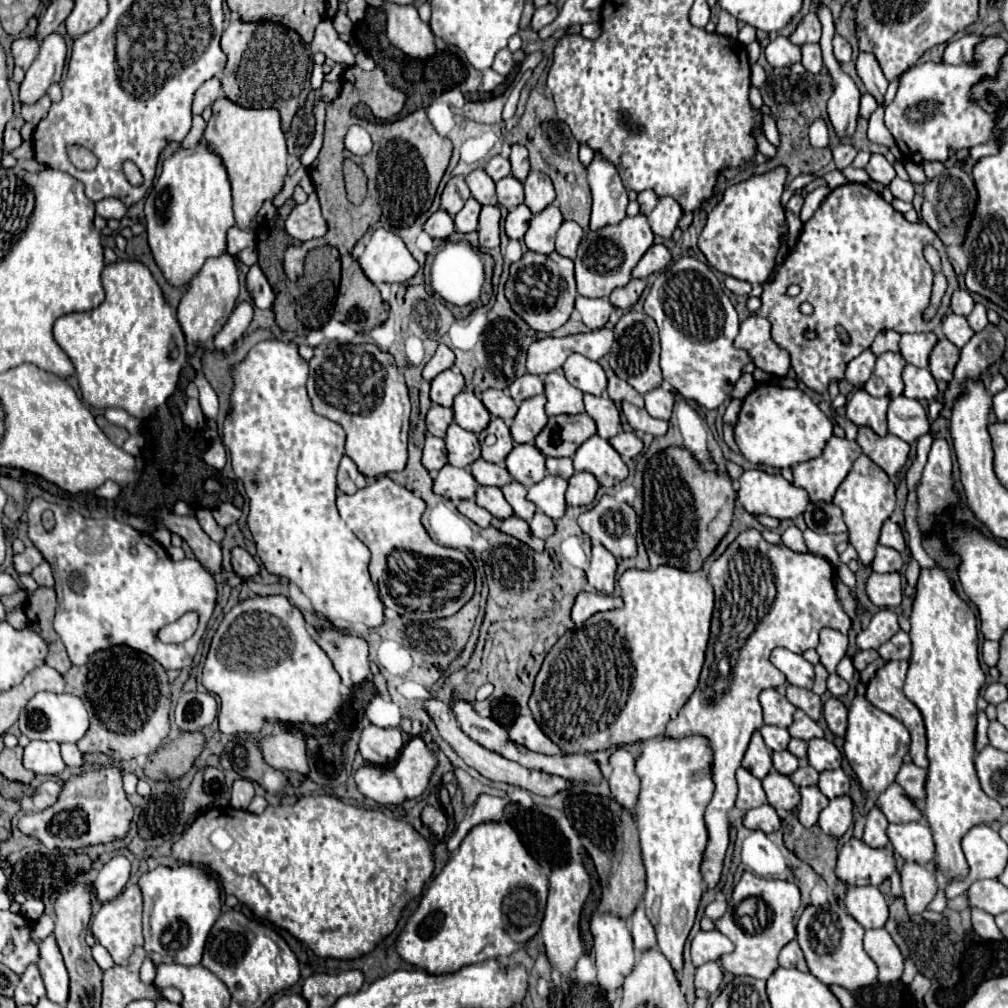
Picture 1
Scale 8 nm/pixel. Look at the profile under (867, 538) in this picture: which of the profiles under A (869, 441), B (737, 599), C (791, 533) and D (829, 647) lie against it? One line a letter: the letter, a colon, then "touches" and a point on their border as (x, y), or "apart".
A: touches (877, 465)
B: apart
C: apart
D: apart

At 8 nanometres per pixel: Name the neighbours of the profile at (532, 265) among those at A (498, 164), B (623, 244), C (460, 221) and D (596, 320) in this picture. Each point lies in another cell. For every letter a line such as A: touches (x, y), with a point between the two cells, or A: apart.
A: apart
B: touches (574, 278)
C: apart
D: touches (574, 304)

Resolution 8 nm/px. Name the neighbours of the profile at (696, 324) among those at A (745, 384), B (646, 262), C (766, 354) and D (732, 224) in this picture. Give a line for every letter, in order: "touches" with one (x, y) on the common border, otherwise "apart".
A: touches (734, 384)
B: touches (665, 267)
C: touches (739, 347)
D: touches (709, 265)

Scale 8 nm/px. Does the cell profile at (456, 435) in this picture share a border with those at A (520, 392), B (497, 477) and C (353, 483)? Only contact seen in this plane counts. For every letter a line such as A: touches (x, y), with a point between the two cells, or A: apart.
A: apart
B: touches (473, 461)
C: apart

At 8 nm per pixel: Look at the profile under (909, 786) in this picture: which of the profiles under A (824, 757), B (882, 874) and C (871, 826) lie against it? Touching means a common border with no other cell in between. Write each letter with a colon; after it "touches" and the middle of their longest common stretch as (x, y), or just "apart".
A: apart
B: apart
C: apart

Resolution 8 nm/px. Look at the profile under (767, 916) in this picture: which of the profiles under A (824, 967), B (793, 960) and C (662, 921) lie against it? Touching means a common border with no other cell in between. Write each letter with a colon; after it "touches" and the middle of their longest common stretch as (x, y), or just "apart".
A: touches (795, 929)
B: touches (781, 949)
C: apart

